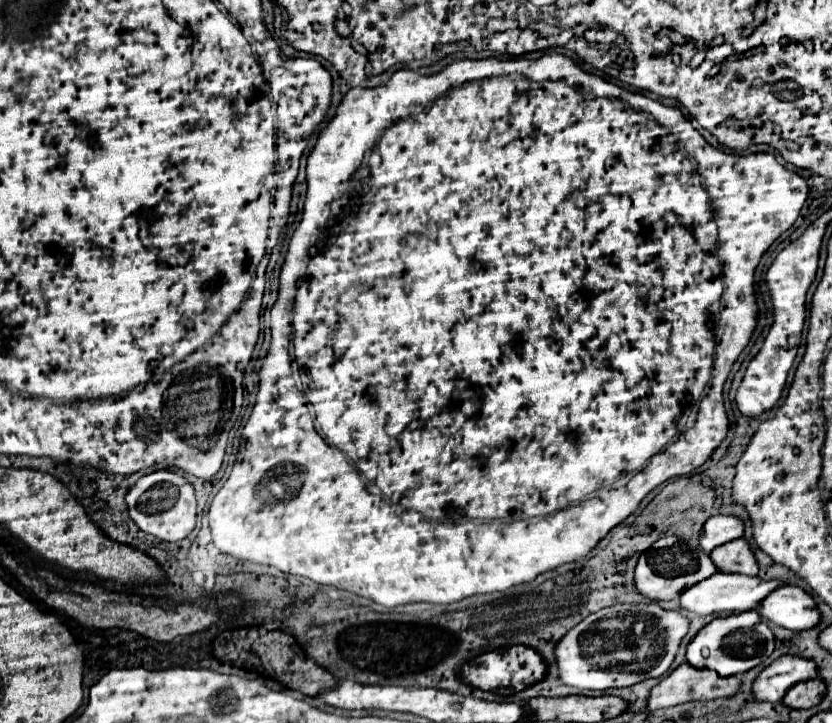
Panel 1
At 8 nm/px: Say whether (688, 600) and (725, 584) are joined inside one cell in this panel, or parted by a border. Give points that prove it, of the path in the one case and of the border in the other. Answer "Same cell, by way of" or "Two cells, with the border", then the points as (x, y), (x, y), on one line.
Same cell, by way of (707, 591)

